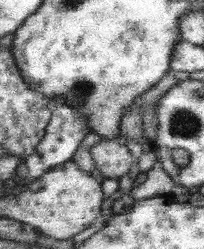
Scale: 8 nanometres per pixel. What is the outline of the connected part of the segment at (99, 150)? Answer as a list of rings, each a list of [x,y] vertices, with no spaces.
[[[101,139],[92,147],[92,152],[105,178],[119,180],[123,175],[131,173],[133,165],[138,162],[131,149],[117,140]]]

